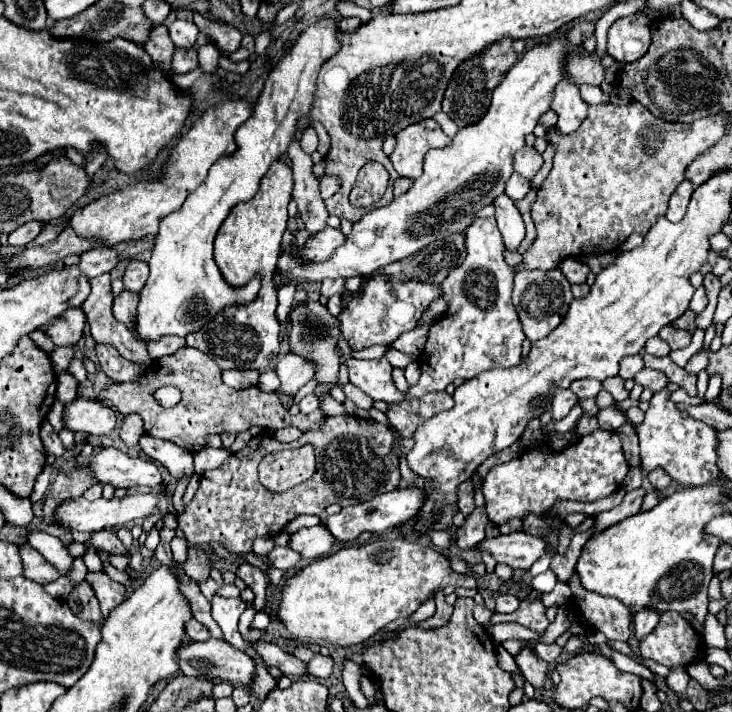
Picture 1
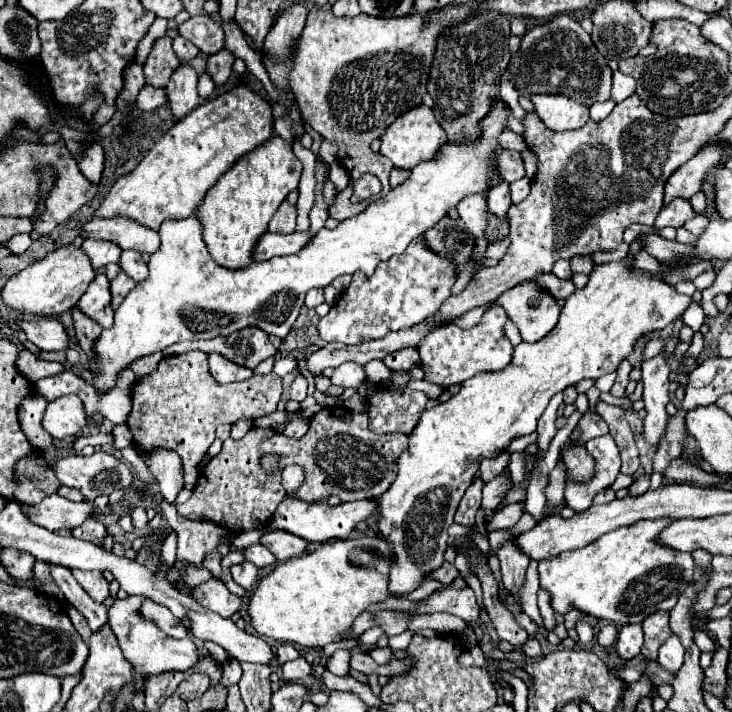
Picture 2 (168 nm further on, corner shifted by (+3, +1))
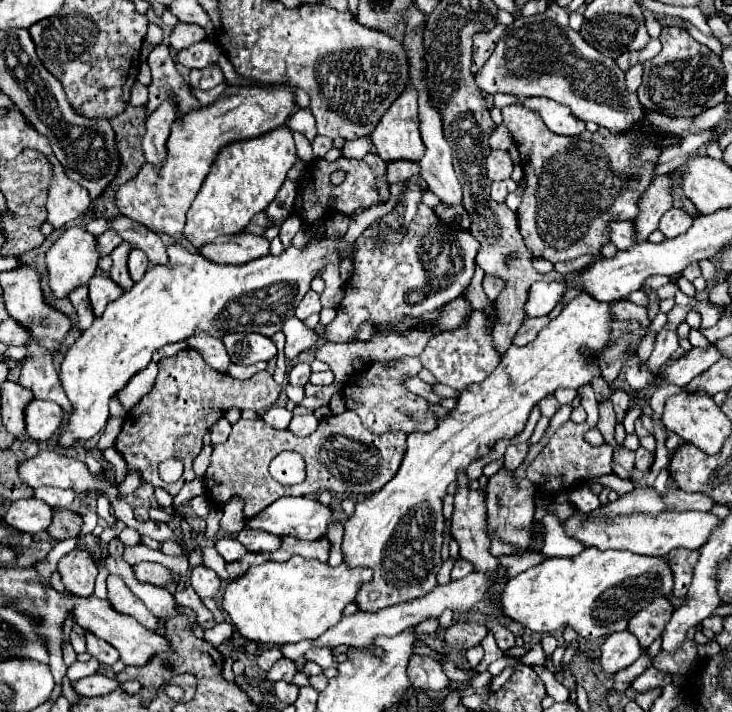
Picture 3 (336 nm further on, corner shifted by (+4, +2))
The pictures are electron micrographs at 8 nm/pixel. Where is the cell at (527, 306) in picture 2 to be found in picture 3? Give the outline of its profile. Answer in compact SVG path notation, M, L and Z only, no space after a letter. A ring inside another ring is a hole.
M528 317L514 337L514 345L526 345L536 339L536 335L550 323L550 317Z

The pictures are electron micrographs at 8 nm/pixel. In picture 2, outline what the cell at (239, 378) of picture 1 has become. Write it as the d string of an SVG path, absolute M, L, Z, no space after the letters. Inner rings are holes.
M211 352L209 354L209 372L211 376L219 382L219 384L229 384L229 382L237 382L237 380L247 380L253 376L253 370L239 366L231 360L227 360L225 356Z

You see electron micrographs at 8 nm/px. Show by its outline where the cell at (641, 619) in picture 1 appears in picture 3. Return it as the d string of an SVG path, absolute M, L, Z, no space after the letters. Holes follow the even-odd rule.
M628 629L612 633L602 643L602 655L600 655L602 669L608 675L614 675L620 669L632 665L642 655L642 651L644 649L640 647L640 641L636 641L636 635L628 633Z

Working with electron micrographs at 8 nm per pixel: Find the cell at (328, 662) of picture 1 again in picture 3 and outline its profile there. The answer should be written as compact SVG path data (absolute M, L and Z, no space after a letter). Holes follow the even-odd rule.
M280 659L274 663L274 667L268 671L268 679L274 683L274 681L292 681L294 675L298 673L296 669L296 663L292 659Z

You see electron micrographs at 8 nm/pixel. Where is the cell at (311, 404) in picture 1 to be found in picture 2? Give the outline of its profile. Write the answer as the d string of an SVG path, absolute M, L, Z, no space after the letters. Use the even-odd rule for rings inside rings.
M299 374L291 384L291 400L303 402L305 396L307 396L307 380L305 380L305 376Z

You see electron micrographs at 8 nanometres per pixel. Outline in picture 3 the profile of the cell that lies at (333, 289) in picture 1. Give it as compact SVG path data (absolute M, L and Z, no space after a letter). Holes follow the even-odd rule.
M310 289L310 291L304 295L304 299L300 301L300 305L296 307L296 317L298 317L298 319L306 319L306 317L310 317L312 313L320 313L320 309L322 309L322 305L320 305L320 295Z

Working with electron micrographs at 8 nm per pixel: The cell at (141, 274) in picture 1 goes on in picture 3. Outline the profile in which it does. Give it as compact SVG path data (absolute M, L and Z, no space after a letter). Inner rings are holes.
M132 249L130 257L128 257L128 267L130 267L130 277L134 281L140 281L144 277L144 273L148 271L148 257L144 255L144 251Z

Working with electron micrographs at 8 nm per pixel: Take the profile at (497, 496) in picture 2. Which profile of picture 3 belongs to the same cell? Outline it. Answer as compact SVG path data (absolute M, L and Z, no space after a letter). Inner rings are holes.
M524 443L524 445L508 445L508 449L506 449L506 455L504 455L504 467L510 471L510 473L514 473L516 471L516 467L522 463L522 459L526 457L526 453L528 453L528 445Z

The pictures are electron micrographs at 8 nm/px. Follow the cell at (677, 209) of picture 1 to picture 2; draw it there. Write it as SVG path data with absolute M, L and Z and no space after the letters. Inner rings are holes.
M677 198L677 202L671 202L669 206L665 206L665 208L661 210L661 214L657 216L655 226L657 226L657 228L667 228L667 226L671 226L671 228L681 228L681 226L685 224L685 220L689 220L689 218L693 218L693 216L695 216L695 212L693 212L689 200Z

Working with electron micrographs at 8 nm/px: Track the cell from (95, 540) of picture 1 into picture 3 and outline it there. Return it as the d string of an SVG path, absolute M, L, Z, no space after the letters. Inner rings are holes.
M56 507L54 521L48 527L48 533L58 541L62 541L62 539L78 539L78 543L80 543L82 541L80 527L82 527L82 517L78 513L74 513L70 509L64 509L64 507Z

